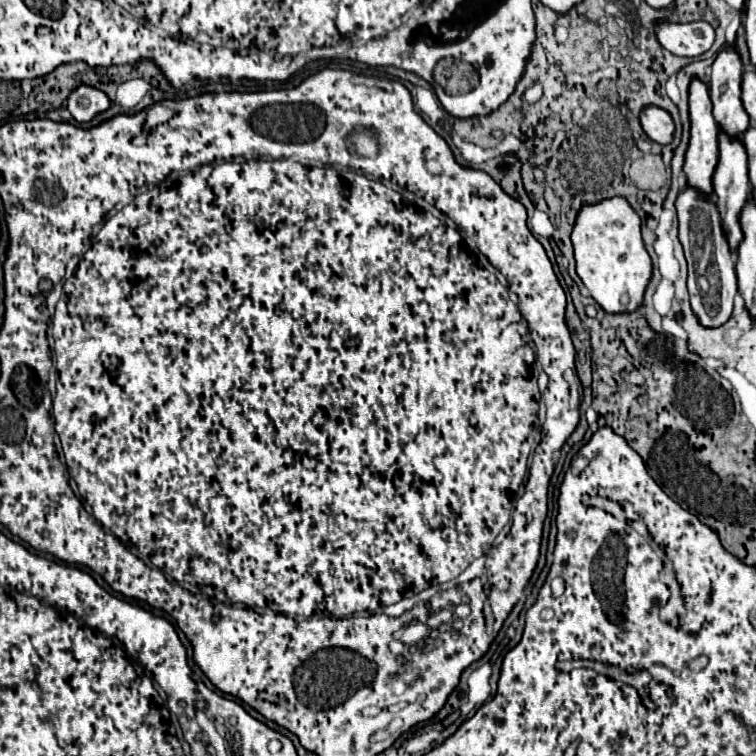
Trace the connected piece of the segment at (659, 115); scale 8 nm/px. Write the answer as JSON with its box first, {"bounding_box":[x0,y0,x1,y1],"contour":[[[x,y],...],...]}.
{"bounding_box":[639,104,675,144],"contour":[[[651,104],[643,106],[643,110],[639,114],[639,122],[651,140],[655,140],[659,144],[671,142],[673,132],[675,132],[675,124],[673,124],[667,110],[663,110],[659,106],[651,106]]]}

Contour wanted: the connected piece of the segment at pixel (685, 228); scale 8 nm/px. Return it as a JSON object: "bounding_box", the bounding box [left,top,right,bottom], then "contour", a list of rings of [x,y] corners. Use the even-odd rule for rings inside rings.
{"bounding_box":[675,184,737,326],"contour":[[[685,184],[675,200],[679,218],[679,240],[685,250],[685,260],[689,266],[687,288],[691,296],[691,308],[703,326],[719,326],[729,320],[733,312],[733,298],[737,294],[735,258],[731,254],[727,236],[721,228],[719,208],[713,196],[701,194],[697,188]]]}

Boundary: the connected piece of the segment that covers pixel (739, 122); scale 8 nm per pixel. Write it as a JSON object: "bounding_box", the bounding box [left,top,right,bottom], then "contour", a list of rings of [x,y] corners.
{"bounding_box":[709,44,751,136],"contour":[[[723,44],[719,50],[709,78],[709,94],[713,102],[713,116],[717,124],[731,136],[741,136],[751,124],[743,104],[739,100],[741,84],[741,56],[731,44]]]}

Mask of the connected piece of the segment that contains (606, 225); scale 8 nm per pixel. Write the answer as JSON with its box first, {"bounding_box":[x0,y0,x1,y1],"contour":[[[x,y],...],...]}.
{"bounding_box":[571,196,651,312],"contour":[[[613,196],[599,200],[597,204],[583,204],[577,212],[577,220],[571,232],[571,242],[575,246],[575,260],[577,260],[577,274],[583,280],[589,294],[595,302],[607,312],[631,312],[635,310],[641,300],[645,286],[651,278],[651,258],[641,240],[641,218],[631,208],[631,204],[623,196]]]}

